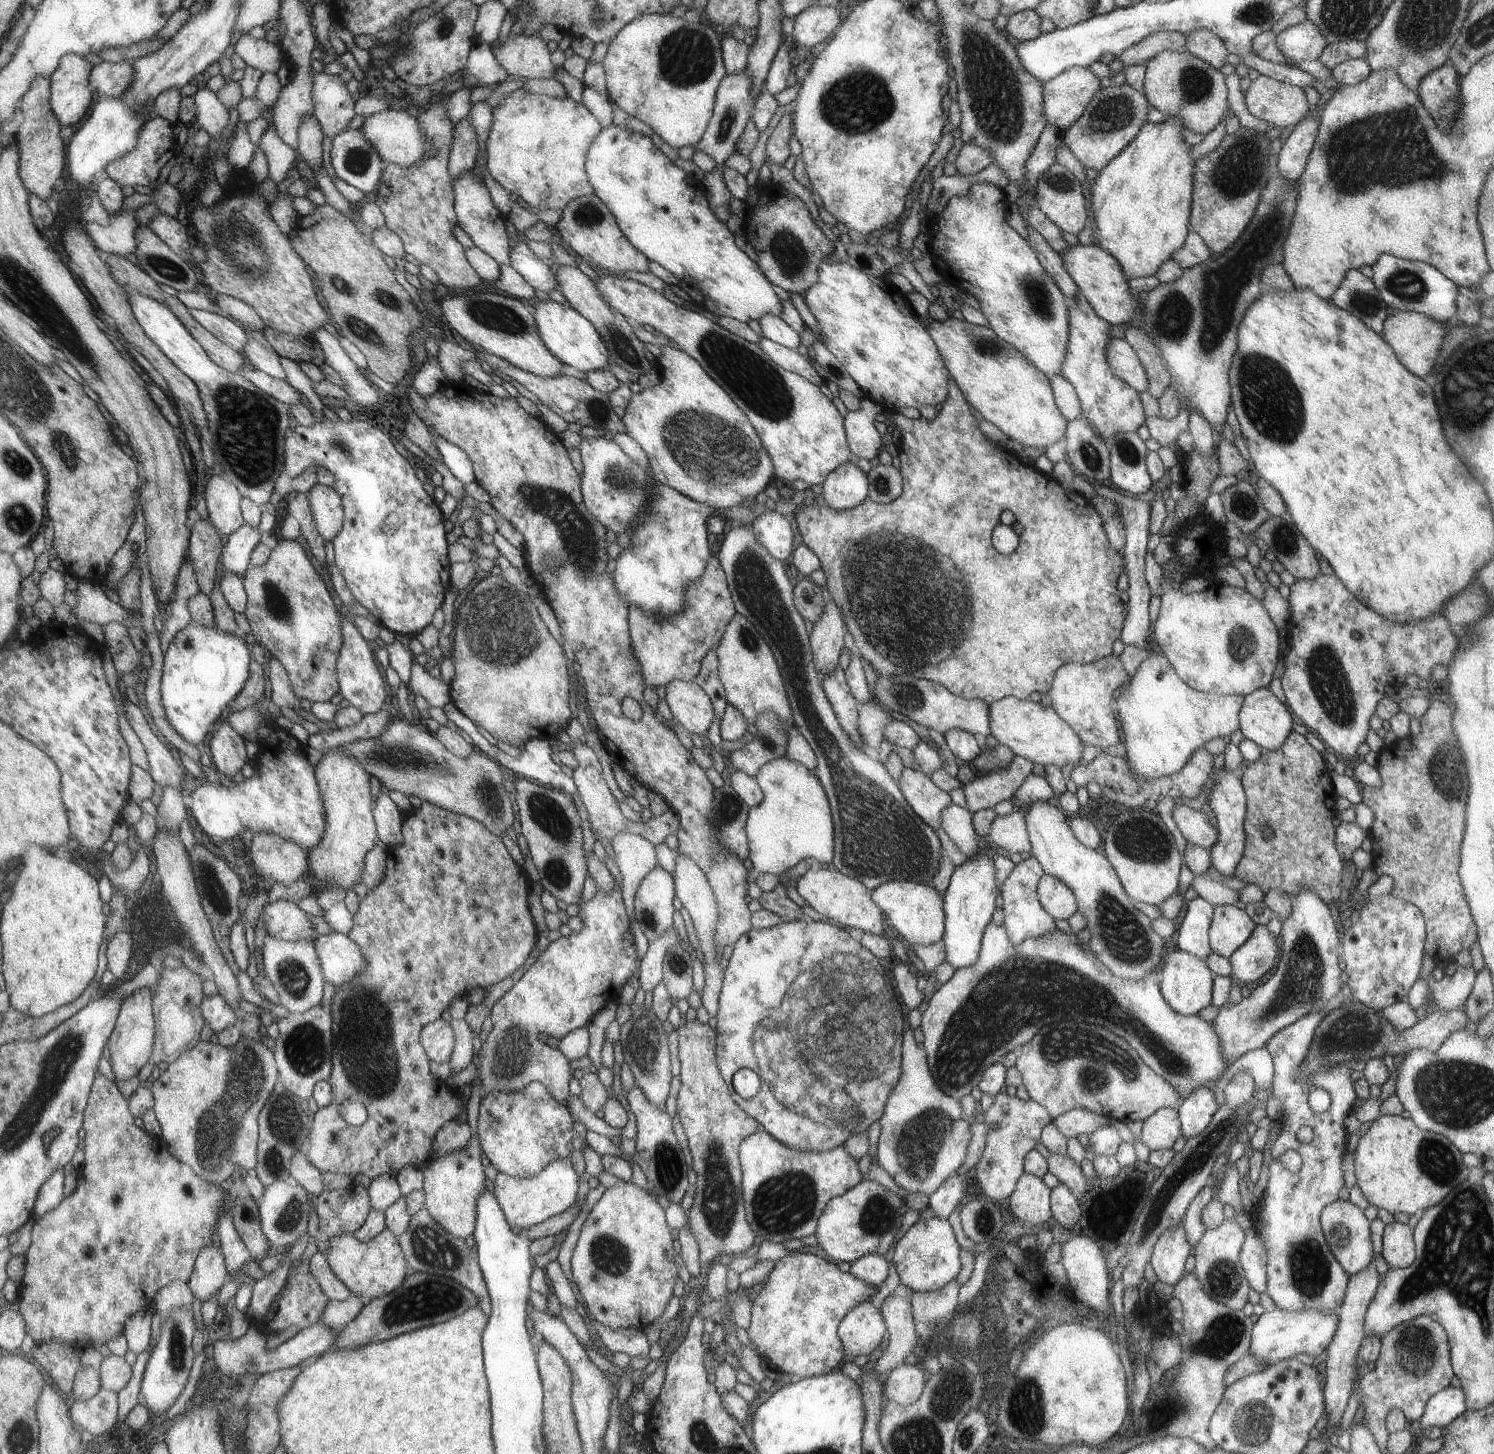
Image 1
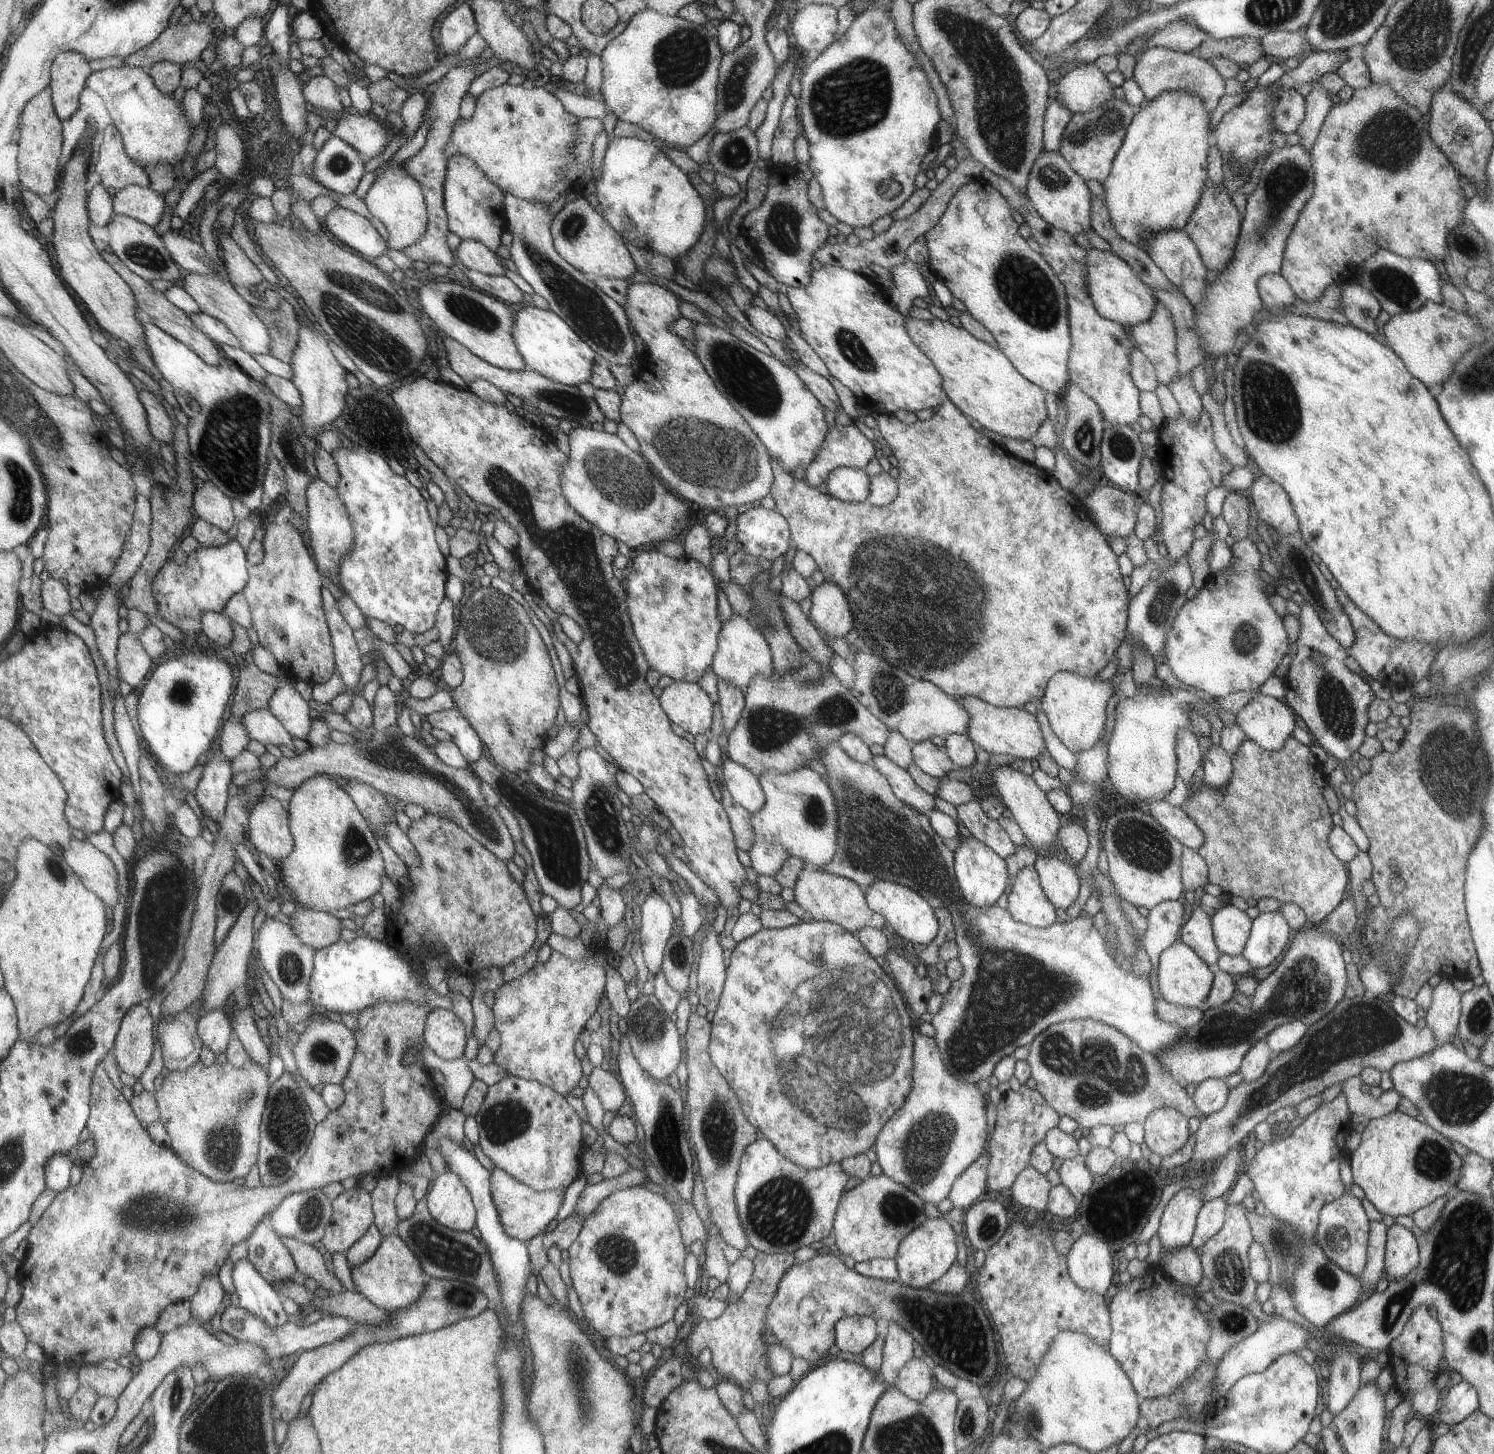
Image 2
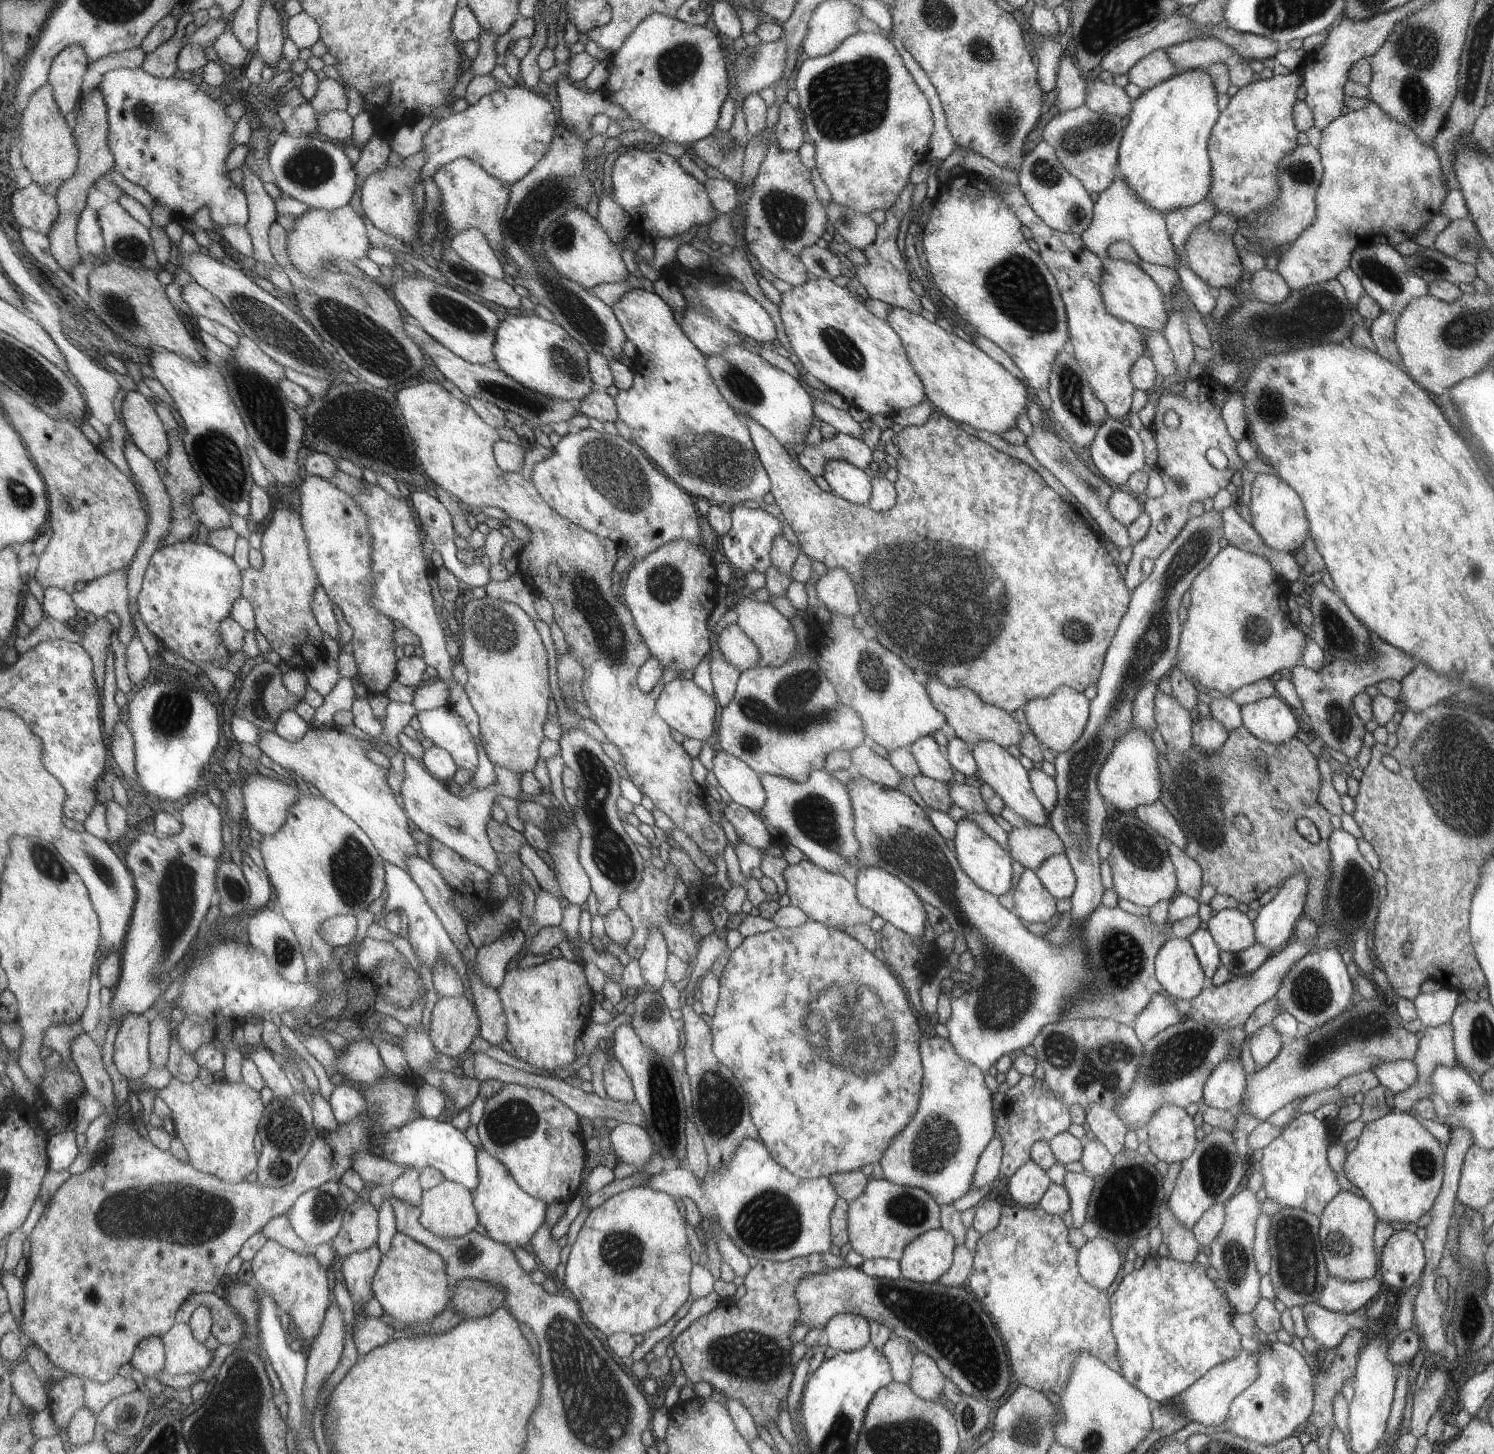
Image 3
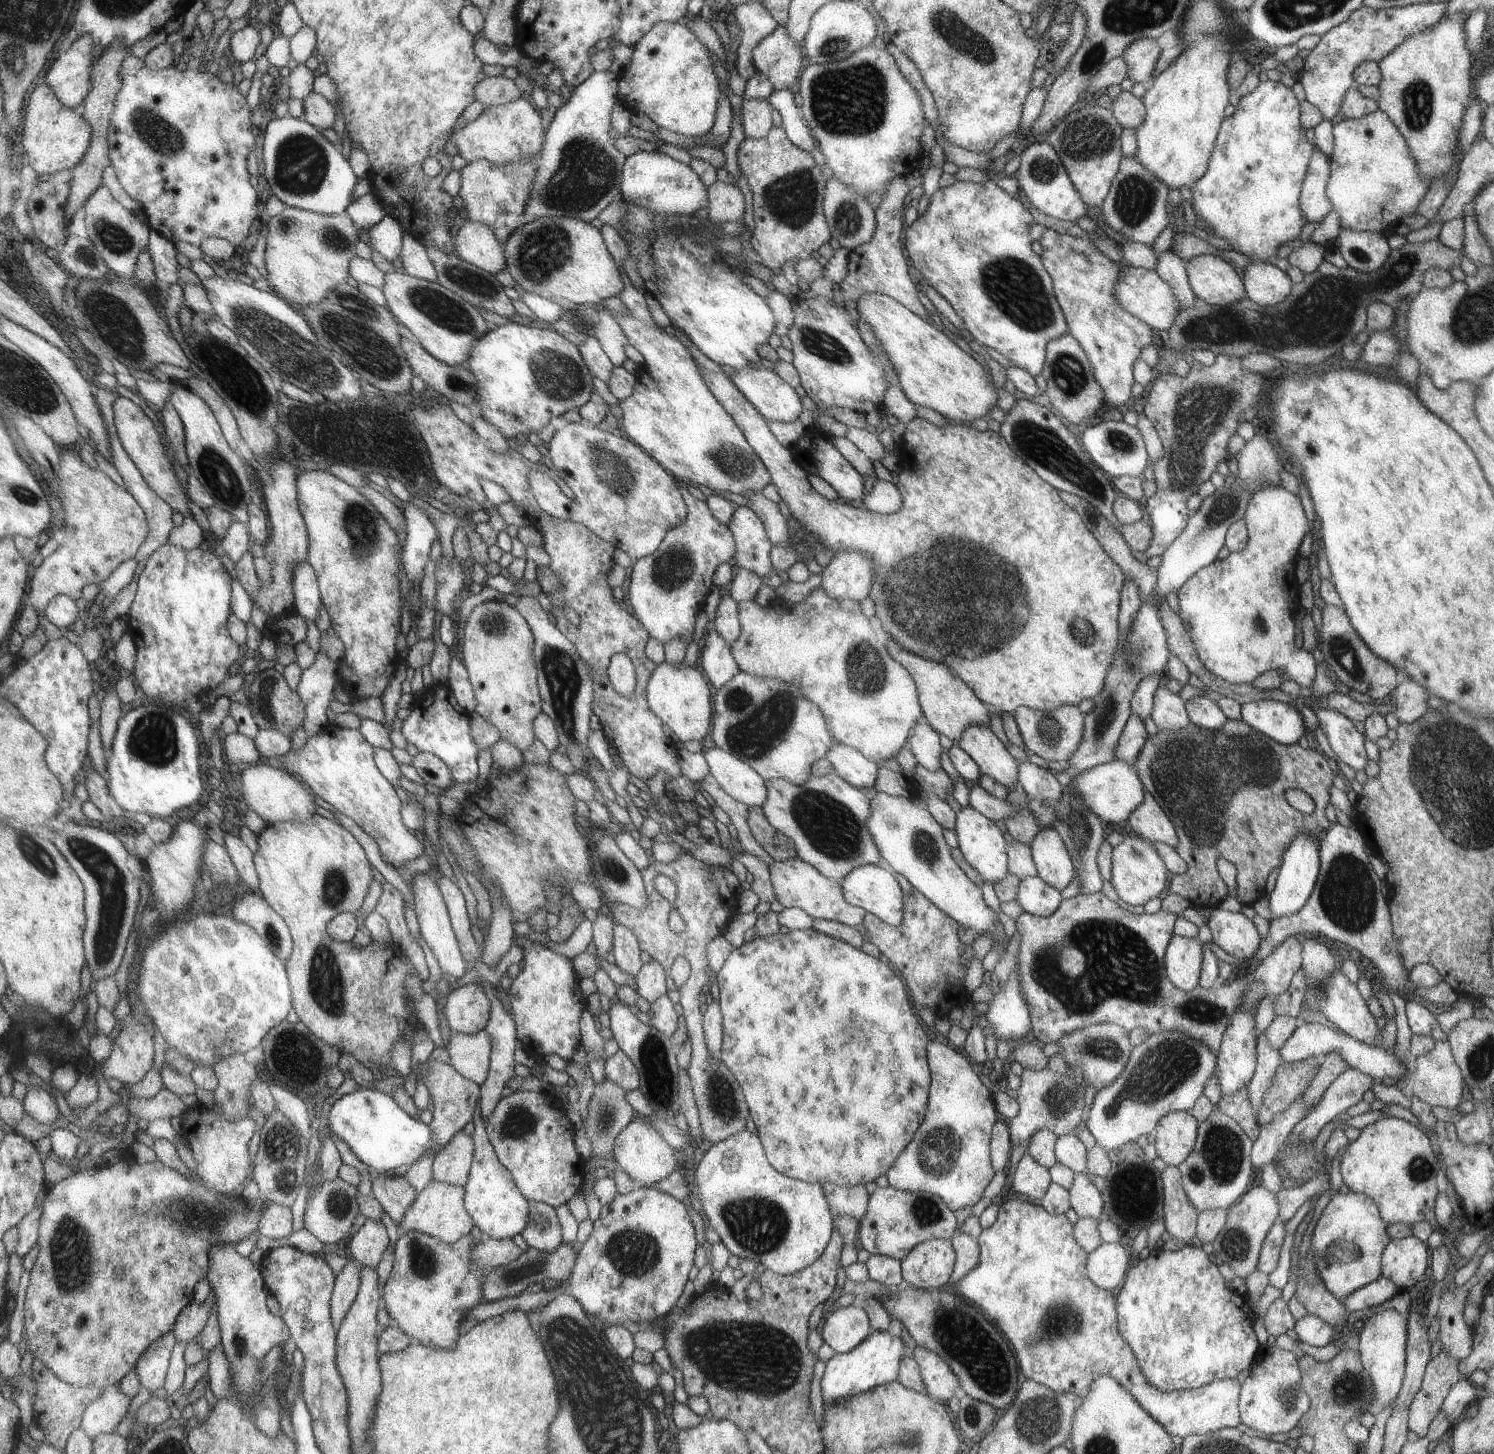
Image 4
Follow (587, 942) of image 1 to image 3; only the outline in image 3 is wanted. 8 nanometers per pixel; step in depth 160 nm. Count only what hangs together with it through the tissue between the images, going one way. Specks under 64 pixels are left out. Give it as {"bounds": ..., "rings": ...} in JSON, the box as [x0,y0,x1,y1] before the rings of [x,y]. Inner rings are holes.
{"bounds":[498,958,595,1071],"rings":[[[549,958],[532,967],[515,967],[505,975],[504,983],[498,988],[508,1018],[508,1040],[516,1051],[516,1058],[547,1071],[565,1068],[577,1058],[575,1042],[591,1021],[595,994],[587,982],[585,968],[581,960]]]}

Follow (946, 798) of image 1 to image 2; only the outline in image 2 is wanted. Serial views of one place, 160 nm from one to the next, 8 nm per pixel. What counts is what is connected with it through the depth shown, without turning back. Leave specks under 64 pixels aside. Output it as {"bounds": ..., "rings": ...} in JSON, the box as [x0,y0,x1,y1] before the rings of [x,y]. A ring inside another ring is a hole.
{"bounds":[871,755,935,814],"rings":[[[872,755],[871,766],[886,777],[893,794],[907,806],[926,814],[933,809],[935,796],[926,793],[905,769],[899,768],[894,761],[884,755]]]}

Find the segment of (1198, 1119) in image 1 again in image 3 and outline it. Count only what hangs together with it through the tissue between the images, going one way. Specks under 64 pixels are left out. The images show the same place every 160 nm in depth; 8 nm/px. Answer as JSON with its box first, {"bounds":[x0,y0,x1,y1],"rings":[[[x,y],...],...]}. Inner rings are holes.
{"bounds":[1201,1051,1246,1109],"rings":[[[1233,1051],[1210,1072],[1202,1088],[1201,1102],[1214,1109],[1235,1109],[1246,1088],[1246,1079],[1239,1053]]]}

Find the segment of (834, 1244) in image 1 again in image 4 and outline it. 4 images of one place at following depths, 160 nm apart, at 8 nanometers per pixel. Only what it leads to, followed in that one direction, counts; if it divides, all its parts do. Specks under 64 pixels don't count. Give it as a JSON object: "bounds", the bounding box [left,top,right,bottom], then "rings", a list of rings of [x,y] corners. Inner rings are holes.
{"bounds":[857,1187,956,1260],"rings":[[[877,1187],[868,1196],[866,1211],[858,1222],[857,1238],[870,1255],[901,1260],[915,1246],[929,1239],[951,1240],[956,1234],[956,1216],[936,1194],[923,1191],[900,1191],[893,1187]]]}

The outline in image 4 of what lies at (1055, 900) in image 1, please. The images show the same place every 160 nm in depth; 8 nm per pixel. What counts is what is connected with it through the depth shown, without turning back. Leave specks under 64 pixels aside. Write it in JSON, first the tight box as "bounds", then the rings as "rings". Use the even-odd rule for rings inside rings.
{"bounds":[1028,828,1076,891],"rings":[[[1054,828],[1038,830],[1028,845],[1036,875],[1048,885],[1061,891],[1076,876],[1070,853]]]}

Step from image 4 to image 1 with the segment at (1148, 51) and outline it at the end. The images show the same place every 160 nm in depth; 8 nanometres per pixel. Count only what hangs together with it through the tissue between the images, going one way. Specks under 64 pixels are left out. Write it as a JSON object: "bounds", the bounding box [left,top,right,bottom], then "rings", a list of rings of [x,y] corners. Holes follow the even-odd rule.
{"bounds":[1144,49,1228,135],"rings":[[[1169,49],[1158,52],[1144,65],[1144,95],[1149,105],[1165,117],[1183,120],[1189,130],[1199,134],[1204,135],[1217,126],[1228,105],[1223,74],[1214,65],[1187,50],[1180,53]]]}

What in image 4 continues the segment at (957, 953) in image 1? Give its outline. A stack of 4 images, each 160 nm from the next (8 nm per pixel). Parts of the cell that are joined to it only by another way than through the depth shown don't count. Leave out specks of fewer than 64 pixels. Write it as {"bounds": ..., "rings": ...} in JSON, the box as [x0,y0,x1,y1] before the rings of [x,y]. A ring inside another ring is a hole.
{"bounds":[953,807,1007,884],"rings":[[[963,807],[956,813],[953,832],[958,840],[958,849],[971,868],[985,883],[994,884],[1005,878],[1007,874],[1007,856],[1005,856],[1005,840],[995,821],[984,817],[979,811],[971,807]]]}

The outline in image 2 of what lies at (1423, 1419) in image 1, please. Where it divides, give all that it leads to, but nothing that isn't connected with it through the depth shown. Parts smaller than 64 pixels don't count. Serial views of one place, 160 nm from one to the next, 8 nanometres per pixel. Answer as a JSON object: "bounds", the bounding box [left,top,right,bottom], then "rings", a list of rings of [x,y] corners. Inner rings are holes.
{"bounds":[1437,1380,1478,1426],"rings":[[[1462,1380],[1449,1389],[1445,1398],[1439,1400],[1439,1404],[1437,1414],[1440,1422],[1451,1426],[1478,1410],[1478,1394],[1475,1387]]]}

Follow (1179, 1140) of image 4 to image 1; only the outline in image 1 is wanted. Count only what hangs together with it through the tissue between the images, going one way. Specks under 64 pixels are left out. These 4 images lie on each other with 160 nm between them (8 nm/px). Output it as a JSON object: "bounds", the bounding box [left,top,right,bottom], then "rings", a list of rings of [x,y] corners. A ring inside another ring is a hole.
{"bounds":[1138,1108,1182,1150],"rings":[[[1160,1108],[1142,1122],[1138,1138],[1149,1150],[1165,1150],[1173,1146],[1173,1142],[1182,1133],[1177,1111]]]}

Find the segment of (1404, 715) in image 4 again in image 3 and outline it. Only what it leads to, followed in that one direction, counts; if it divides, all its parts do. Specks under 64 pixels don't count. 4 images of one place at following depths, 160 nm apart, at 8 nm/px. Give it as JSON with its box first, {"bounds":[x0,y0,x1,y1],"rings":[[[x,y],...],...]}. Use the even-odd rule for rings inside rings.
{"bounds":[1400,662,1452,712],"rings":[[[1417,662],[1415,666],[1400,680],[1401,699],[1405,710],[1421,712],[1429,705],[1443,702],[1443,698],[1451,695],[1452,685],[1449,677],[1439,677],[1428,666]]]}

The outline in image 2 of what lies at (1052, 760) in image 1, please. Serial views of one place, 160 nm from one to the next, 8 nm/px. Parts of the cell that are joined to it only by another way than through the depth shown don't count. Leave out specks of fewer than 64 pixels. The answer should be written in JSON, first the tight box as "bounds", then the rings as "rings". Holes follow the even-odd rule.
{"bounds":[957,696,1044,761],"rings":[[[962,696],[957,701],[970,716],[965,735],[988,754],[1007,754],[1007,756],[1013,756],[1014,759],[1029,761],[1044,749],[1042,732],[1037,720],[1034,715],[1028,714],[1022,708],[995,707],[974,696]]]}

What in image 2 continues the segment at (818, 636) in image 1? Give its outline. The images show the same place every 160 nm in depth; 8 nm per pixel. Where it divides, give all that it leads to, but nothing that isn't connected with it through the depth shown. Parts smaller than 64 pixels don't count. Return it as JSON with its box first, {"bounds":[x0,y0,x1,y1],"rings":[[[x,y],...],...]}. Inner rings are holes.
{"bounds":[809,581,853,638],"rings":[[[823,581],[810,594],[809,616],[812,624],[829,638],[844,637],[853,626],[853,612],[847,596],[838,584]]]}

